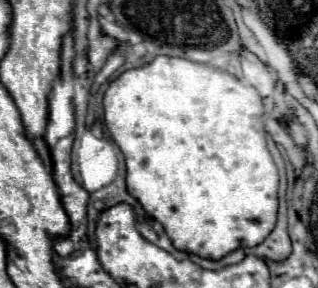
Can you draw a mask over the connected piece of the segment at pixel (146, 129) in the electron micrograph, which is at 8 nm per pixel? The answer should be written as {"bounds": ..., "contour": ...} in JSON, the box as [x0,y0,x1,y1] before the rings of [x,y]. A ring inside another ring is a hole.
{"bounds":[104,55,278,259],"contour":[[[164,55],[156,57],[154,61],[150,61],[144,67],[124,71],[118,79],[114,79],[108,85],[108,89],[104,93],[104,123],[110,131],[110,137],[116,141],[116,145],[124,153],[128,193],[142,203],[142,207],[146,209],[146,213],[150,217],[154,217],[156,221],[160,221],[164,225],[164,229],[176,249],[186,251],[186,253],[196,253],[206,259],[222,259],[222,255],[228,255],[230,251],[234,251],[238,247],[256,247],[274,229],[276,209],[278,209],[278,197],[276,197],[278,169],[270,157],[270,151],[266,145],[264,123],[258,121],[260,115],[262,115],[262,101],[260,101],[260,95],[256,93],[256,89],[244,89],[238,83],[238,79],[228,73],[218,73],[202,63],[192,63],[192,61],[180,59],[180,57],[164,57]]]}

